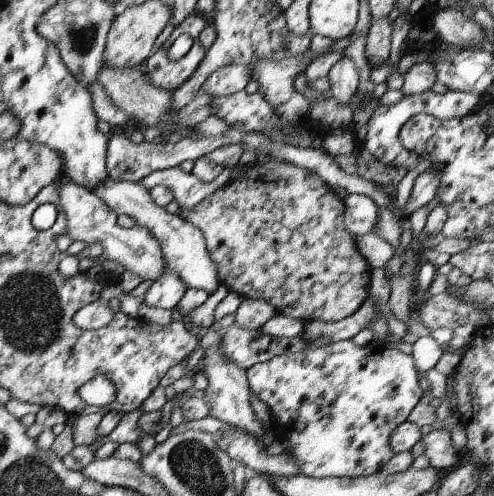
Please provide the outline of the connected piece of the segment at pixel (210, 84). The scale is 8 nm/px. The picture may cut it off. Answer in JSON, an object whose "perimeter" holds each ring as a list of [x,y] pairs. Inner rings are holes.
{"perimeter":[[[225,66],[215,70],[201,86],[201,94],[223,98],[243,92],[251,82],[251,66]]]}

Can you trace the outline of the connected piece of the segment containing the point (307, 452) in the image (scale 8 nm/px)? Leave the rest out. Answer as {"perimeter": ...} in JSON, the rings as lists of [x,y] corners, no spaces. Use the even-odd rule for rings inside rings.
{"perimeter":[[[341,340],[315,350],[275,356],[247,370],[251,394],[269,406],[271,420],[285,428],[285,436],[295,434],[295,462],[299,474],[309,478],[365,478],[381,474],[387,462],[395,456],[389,444],[391,432],[409,420],[411,410],[423,396],[423,384],[417,380],[413,356],[395,348],[385,348],[381,342],[355,346],[351,340]]]}

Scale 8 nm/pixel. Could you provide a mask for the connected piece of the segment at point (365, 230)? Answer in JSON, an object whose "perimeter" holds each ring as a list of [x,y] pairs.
{"perimeter":[[[347,194],[343,198],[345,202],[345,228],[349,234],[355,238],[371,234],[375,220],[377,220],[377,204],[369,196],[359,196],[359,194]]]}

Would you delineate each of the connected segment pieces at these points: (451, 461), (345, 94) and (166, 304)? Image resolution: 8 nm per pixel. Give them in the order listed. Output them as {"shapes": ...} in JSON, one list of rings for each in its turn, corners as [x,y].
{"shapes":[[[[435,430],[431,434],[427,434],[425,438],[421,438],[425,444],[425,456],[431,464],[431,468],[435,468],[437,472],[445,472],[447,468],[465,462],[465,458],[461,454],[457,454],[457,450],[453,448],[451,442],[451,434],[447,430]]],[[[341,58],[329,68],[327,80],[329,80],[329,96],[337,104],[347,106],[359,86],[359,74],[357,74],[355,64],[349,58]]],[[[165,270],[157,278],[157,282],[153,282],[153,286],[145,292],[143,304],[153,306],[153,308],[173,310],[177,306],[177,302],[181,300],[181,296],[185,294],[185,290],[187,290],[187,286],[183,284],[183,280],[173,270]]]]}

